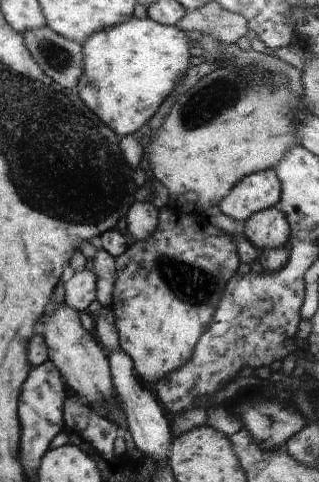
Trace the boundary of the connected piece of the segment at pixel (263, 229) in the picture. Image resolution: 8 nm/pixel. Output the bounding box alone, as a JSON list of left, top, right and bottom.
[241,207,291,250]

